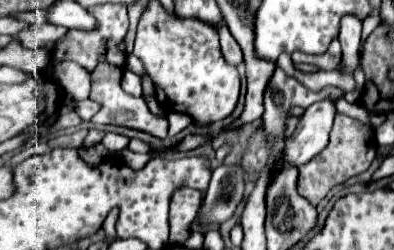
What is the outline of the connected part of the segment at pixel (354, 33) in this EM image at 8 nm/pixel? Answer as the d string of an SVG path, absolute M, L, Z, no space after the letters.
M342 16L342 26L338 40L342 44L342 64L344 70L352 74L354 68L358 66L358 46L360 46L360 32L362 32L362 22L358 16Z

